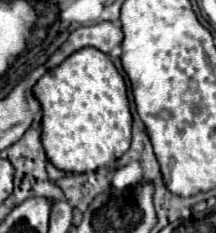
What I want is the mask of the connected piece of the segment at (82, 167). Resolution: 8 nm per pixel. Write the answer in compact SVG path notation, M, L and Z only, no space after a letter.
M81 48L81 50L73 52L59 66L55 66L55 68L47 70L47 74L43 74L43 78L35 84L33 94L39 100L41 112L43 112L43 120L41 120L43 148L47 152L48 160L53 162L59 170L89 172L89 170L97 170L101 166L111 166L129 148L131 110L129 110L125 80L113 66L111 58L107 54L103 54L101 50Z

